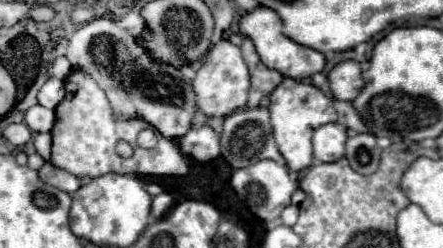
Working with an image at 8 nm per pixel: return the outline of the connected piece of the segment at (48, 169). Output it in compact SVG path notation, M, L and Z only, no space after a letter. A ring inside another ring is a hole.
M45 162L39 168L39 178L43 182L47 182L47 184L59 188L59 190L63 190L63 192L69 192L69 194L73 194L81 186L81 178L77 178L77 176L73 176L73 174L61 170L61 168L53 168L51 162Z

